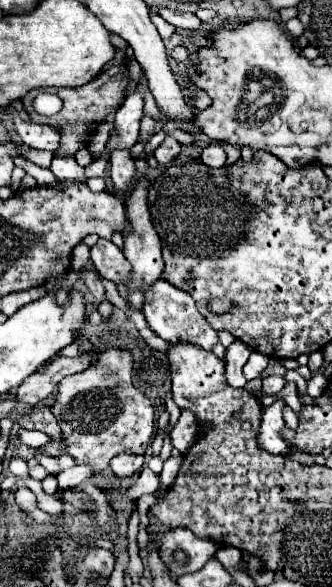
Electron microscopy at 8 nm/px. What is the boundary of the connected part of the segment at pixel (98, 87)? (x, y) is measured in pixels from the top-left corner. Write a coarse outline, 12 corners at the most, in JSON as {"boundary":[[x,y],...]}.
{"boundary":[[128,62],[88,84],[56,94],[64,108],[34,114],[34,90],[22,98],[30,122],[54,128],[98,126],[114,114],[130,84]]}

